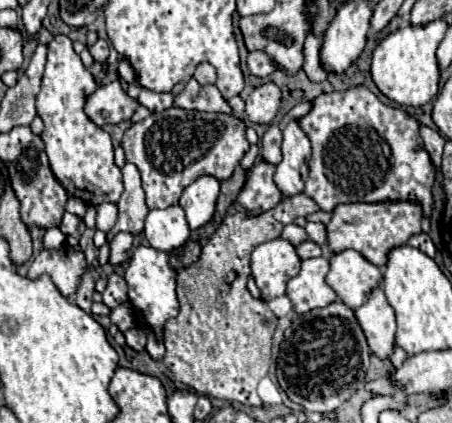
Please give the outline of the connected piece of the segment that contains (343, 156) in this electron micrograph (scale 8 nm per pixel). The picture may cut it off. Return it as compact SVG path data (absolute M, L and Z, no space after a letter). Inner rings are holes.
M356 86L344 92L320 94L314 100L312 110L300 118L298 124L312 144L312 158L308 162L310 176L306 180L304 194L308 194L308 198L320 206L320 210L332 212L342 202L416 202L422 206L424 216L430 216L434 204L432 184L436 170L420 138L420 124L410 114L382 104L368 88ZM402 166L408 168L408 174L402 172Z

